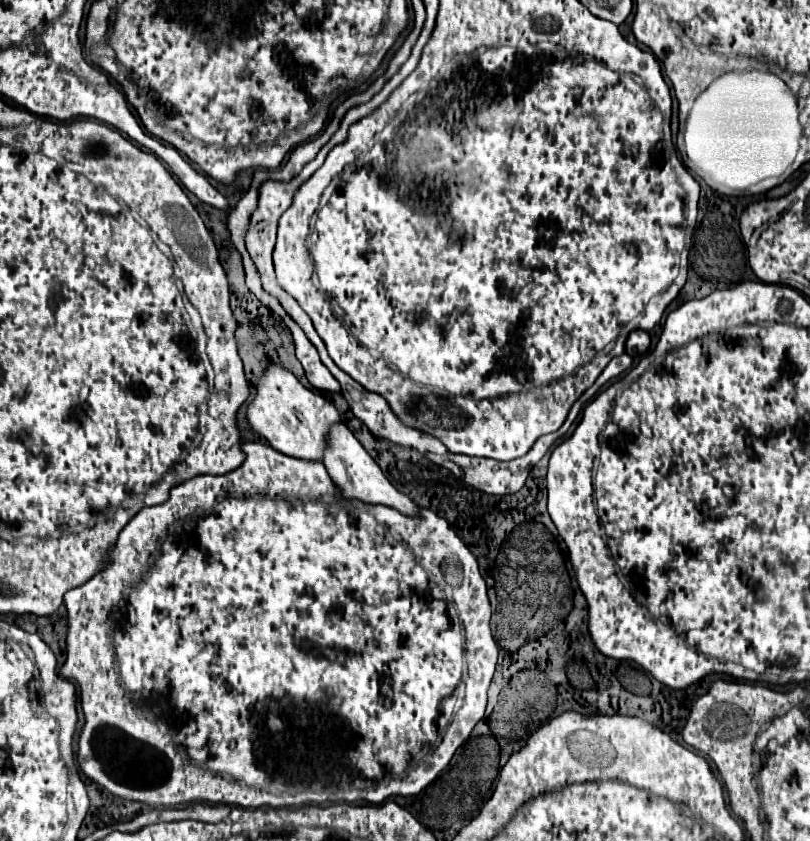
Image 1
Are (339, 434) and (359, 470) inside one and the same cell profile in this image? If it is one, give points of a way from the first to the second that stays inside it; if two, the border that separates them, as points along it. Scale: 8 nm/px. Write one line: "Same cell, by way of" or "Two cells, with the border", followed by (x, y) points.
Same cell, by way of (351, 451)

